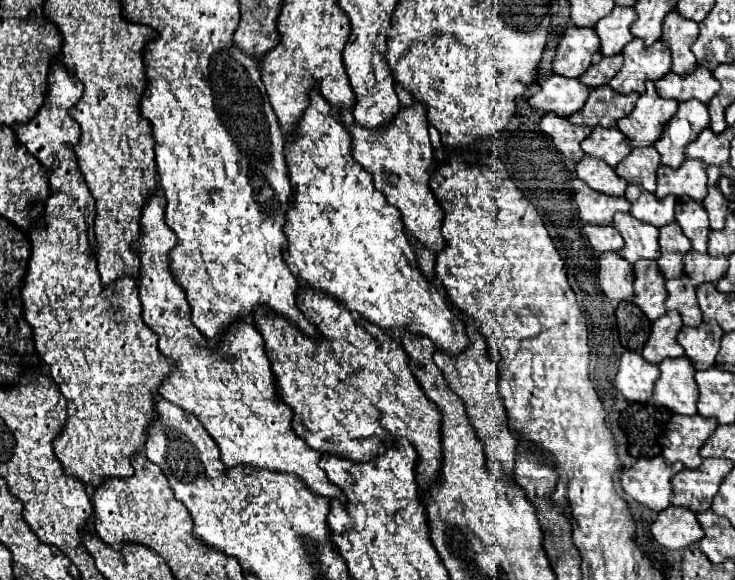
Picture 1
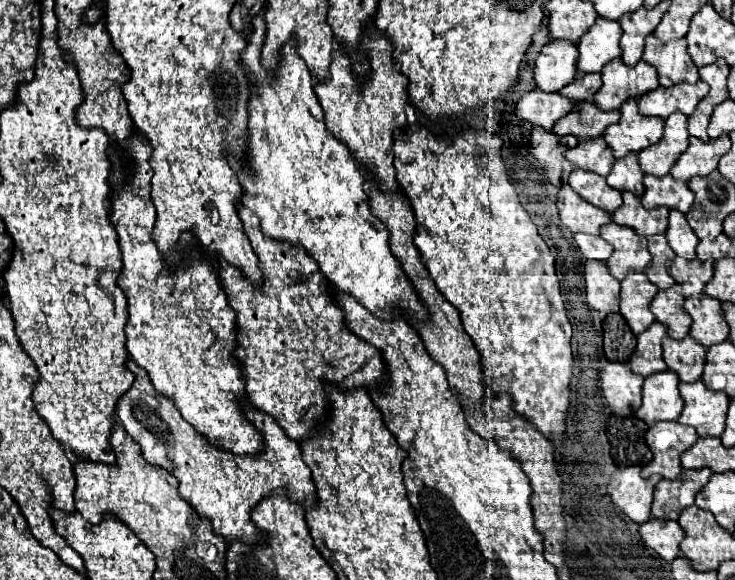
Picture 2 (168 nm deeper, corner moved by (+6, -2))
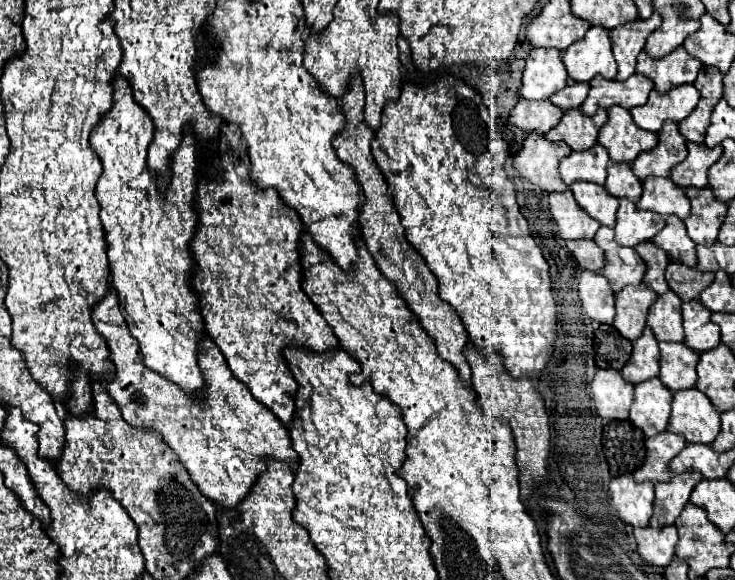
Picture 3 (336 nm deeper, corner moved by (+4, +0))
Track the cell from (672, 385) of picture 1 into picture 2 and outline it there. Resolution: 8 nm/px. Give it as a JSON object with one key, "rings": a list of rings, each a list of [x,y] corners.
{"rings":[[[671,370],[657,372],[645,378],[643,404],[635,412],[635,416],[645,420],[649,426],[659,420],[677,420],[677,414],[681,414],[683,406],[677,386],[679,378]]]}

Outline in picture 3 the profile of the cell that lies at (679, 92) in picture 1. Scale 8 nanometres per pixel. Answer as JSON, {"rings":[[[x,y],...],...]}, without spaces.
{"rings":[[[683,84],[681,88],[675,88],[667,94],[659,94],[653,90],[645,106],[637,106],[631,110],[631,118],[641,130],[657,134],[667,120],[681,122],[683,118],[687,118],[697,102],[699,92],[693,84]]]}

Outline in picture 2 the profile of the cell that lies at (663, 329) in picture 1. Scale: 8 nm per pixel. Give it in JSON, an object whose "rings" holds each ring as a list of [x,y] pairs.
{"rings":[[[653,322],[643,334],[637,336],[637,348],[629,358],[629,366],[643,378],[667,370],[661,350],[661,340],[667,336],[667,328],[661,322]]]}

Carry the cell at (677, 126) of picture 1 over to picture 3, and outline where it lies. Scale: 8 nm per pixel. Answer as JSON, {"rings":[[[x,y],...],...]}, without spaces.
{"rings":[[[667,122],[661,128],[659,144],[651,152],[641,152],[631,170],[639,180],[647,176],[669,176],[671,168],[687,156],[685,138],[679,134],[675,122]]]}

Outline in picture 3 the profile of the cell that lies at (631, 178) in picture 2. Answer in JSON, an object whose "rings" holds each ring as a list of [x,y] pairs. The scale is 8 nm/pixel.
{"rings":[[[611,164],[607,168],[605,190],[615,198],[627,198],[637,202],[641,196],[641,180],[631,172],[629,164]]]}

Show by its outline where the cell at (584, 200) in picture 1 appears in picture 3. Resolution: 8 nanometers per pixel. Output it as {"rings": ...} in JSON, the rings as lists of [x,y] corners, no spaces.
{"rings":[[[571,190],[549,194],[549,212],[563,240],[591,240],[599,230],[599,222],[591,220],[573,198]]]}

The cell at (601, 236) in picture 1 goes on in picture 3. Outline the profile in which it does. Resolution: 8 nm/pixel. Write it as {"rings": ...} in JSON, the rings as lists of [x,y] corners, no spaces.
{"rings":[[[569,240],[567,248],[571,250],[571,254],[575,256],[577,264],[583,270],[599,272],[603,268],[603,264],[605,264],[603,250],[593,240]]]}

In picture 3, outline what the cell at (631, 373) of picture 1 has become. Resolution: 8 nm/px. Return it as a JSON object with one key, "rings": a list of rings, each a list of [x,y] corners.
{"rings":[[[597,370],[591,380],[595,410],[601,418],[625,420],[633,404],[633,386],[617,370]]]}

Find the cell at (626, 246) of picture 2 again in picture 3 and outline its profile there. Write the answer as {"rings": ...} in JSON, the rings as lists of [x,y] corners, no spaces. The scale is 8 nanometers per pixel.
{"rings":[[[601,226],[593,238],[599,248],[605,252],[605,266],[601,270],[603,276],[607,276],[611,290],[619,292],[625,286],[637,286],[643,280],[645,264],[639,260],[637,252],[633,248],[623,248],[615,244],[613,240],[613,228]]]}

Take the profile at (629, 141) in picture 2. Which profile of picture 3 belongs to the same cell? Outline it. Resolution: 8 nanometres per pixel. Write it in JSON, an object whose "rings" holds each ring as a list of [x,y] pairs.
{"rings":[[[619,106],[607,110],[609,120],[599,130],[597,142],[609,152],[613,162],[633,162],[639,152],[653,150],[657,144],[657,134],[637,128],[631,122],[631,114]]]}

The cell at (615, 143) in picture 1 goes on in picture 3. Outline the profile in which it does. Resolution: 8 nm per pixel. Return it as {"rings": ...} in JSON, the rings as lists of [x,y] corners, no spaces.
{"rings":[[[595,144],[585,152],[571,152],[567,158],[563,158],[559,164],[559,174],[567,186],[579,180],[605,184],[607,164],[609,164],[607,150],[603,150],[601,144]]]}

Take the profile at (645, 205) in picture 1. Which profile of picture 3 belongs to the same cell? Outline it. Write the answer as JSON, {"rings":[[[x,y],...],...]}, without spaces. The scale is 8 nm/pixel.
{"rings":[[[621,198],[617,210],[617,226],[615,226],[615,242],[621,246],[635,248],[641,242],[651,240],[665,226],[665,218],[639,210],[631,200]]]}

